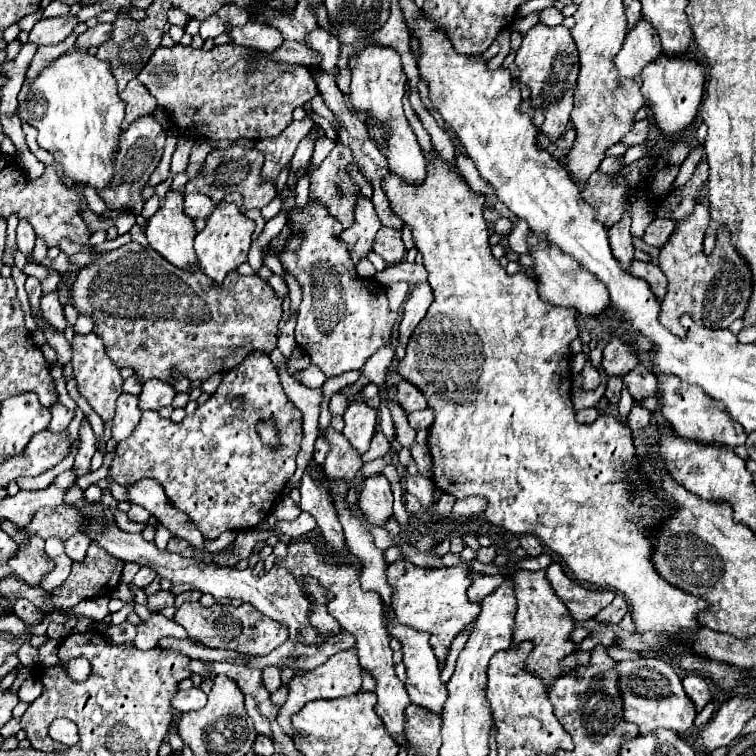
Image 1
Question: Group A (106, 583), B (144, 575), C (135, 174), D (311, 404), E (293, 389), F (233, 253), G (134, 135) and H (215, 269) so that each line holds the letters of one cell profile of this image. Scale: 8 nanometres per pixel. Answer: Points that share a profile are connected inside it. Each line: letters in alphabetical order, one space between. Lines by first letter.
A
B
C G
D E
F H

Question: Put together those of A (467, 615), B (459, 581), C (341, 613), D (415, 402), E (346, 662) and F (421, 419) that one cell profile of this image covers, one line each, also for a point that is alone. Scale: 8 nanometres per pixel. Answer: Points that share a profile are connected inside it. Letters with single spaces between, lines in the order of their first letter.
A B
C
D
E
F

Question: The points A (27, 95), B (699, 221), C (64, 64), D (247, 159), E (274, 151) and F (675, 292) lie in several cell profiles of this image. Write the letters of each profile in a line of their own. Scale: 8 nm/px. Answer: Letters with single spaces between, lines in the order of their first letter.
A C
B F
D
E

